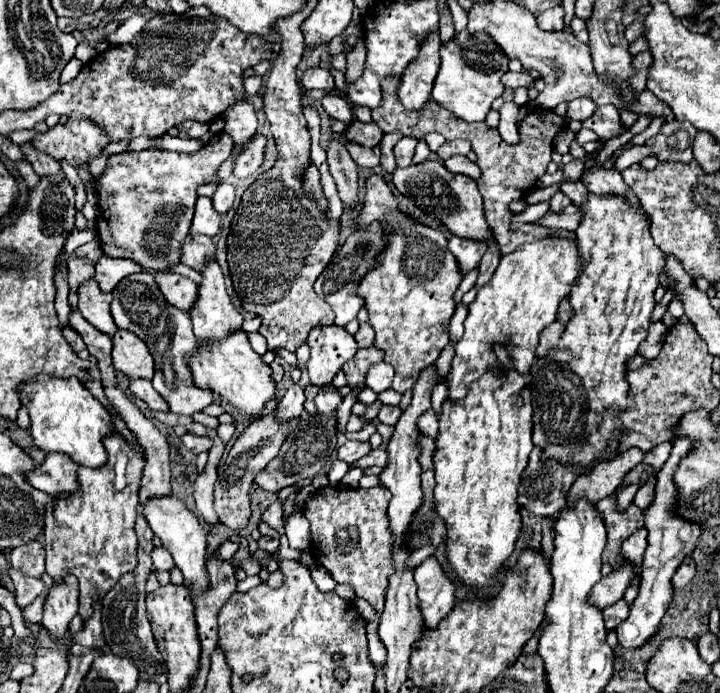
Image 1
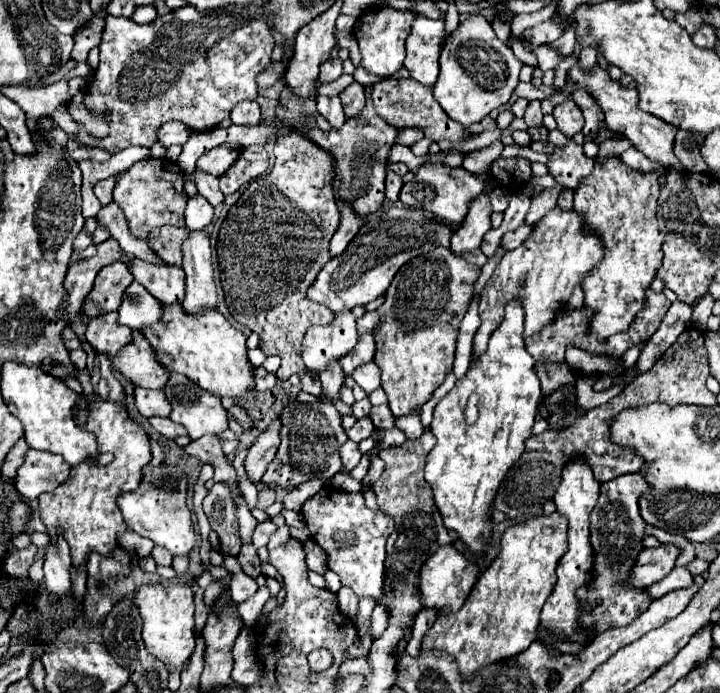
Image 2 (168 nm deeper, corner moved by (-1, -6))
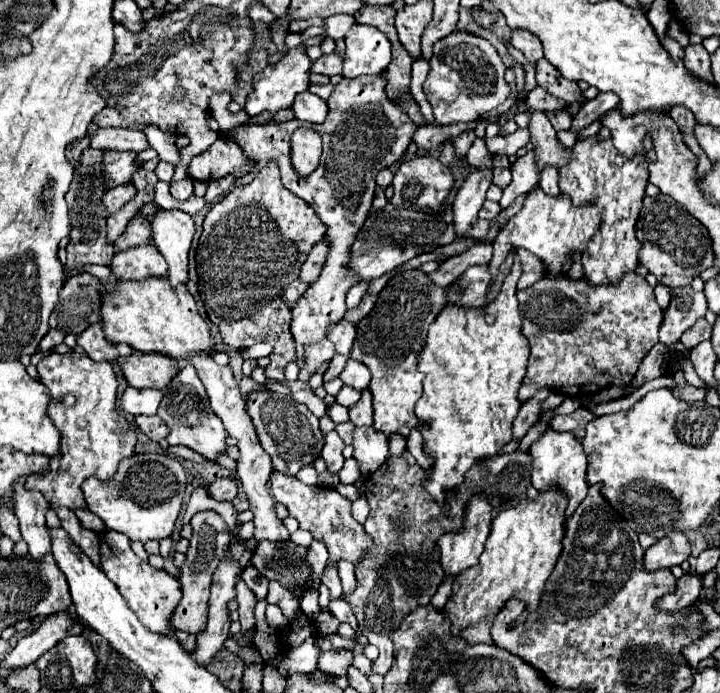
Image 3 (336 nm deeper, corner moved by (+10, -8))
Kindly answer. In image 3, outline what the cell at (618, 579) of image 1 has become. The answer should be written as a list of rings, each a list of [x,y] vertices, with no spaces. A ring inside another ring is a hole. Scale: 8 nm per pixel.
[[[671,532],[661,538],[657,544],[645,550],[645,568],[659,570],[681,564],[689,558],[689,538],[683,532]]]

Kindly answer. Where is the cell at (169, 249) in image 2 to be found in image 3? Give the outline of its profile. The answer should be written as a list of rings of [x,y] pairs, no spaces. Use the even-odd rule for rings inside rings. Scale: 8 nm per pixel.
[[[135,214],[129,220],[125,232],[113,242],[113,246],[115,246],[115,252],[121,252],[121,250],[133,248],[133,246],[143,244],[143,242],[149,242],[149,222],[143,216]]]

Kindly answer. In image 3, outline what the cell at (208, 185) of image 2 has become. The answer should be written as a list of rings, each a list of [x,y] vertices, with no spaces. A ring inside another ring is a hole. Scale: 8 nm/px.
[[[147,124],[143,128],[143,134],[145,134],[149,146],[159,154],[161,160],[167,160],[171,164],[177,164],[179,154],[177,154],[177,148],[175,148],[175,138],[171,134],[161,132],[155,124]]]

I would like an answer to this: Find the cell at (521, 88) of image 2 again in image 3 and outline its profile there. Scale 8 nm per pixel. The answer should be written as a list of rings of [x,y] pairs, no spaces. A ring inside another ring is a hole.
[[[533,88],[527,96],[525,108],[527,110],[541,110],[541,112],[551,112],[551,110],[567,110],[569,104],[565,104],[565,100],[557,100],[555,96],[549,96],[549,92],[545,92],[543,88]]]

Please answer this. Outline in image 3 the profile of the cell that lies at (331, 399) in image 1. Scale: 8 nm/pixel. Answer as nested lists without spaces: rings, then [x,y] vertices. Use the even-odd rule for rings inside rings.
[[[323,338],[323,340],[315,342],[315,344],[305,346],[307,364],[305,364],[305,368],[301,370],[299,378],[301,378],[301,380],[309,380],[321,364],[325,364],[325,362],[329,362],[329,360],[333,358],[333,354],[335,354],[335,348],[333,348],[333,344],[331,344],[327,338]]]

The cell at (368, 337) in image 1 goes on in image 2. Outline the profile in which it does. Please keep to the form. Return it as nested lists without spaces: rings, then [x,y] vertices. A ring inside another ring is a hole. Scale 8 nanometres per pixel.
[[[366,312],[360,320],[358,320],[358,334],[366,334],[366,332],[372,332],[378,324],[378,314],[376,312]]]

